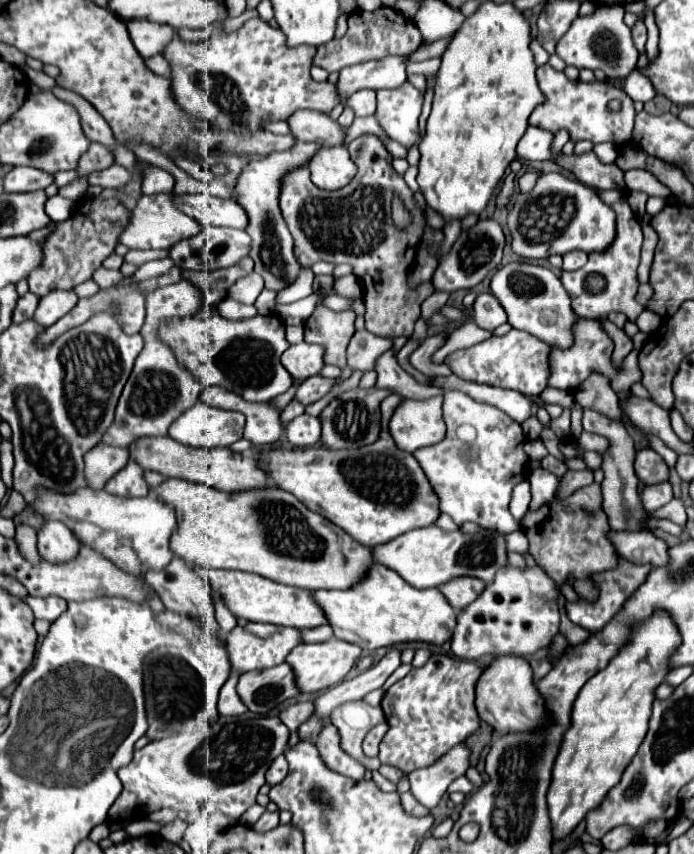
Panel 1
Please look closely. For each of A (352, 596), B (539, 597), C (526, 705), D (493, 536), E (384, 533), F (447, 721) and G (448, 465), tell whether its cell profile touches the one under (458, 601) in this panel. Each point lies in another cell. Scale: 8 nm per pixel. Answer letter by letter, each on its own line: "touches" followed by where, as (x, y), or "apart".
A: touches (447, 600)
B: touches (473, 600)
C: apart
D: touches (464, 576)
E: apart
F: apart
G: apart

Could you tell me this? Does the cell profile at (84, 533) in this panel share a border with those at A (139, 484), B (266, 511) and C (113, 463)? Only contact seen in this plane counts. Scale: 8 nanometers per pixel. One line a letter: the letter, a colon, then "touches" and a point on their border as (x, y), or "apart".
A: touches (125, 496)
B: touches (178, 521)
C: touches (96, 489)

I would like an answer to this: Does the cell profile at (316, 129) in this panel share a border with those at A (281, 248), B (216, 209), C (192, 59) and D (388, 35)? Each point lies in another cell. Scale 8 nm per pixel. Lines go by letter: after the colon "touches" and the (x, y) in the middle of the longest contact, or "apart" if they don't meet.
A: touches (309, 142)
B: apart
C: touches (307, 109)
D: apart

